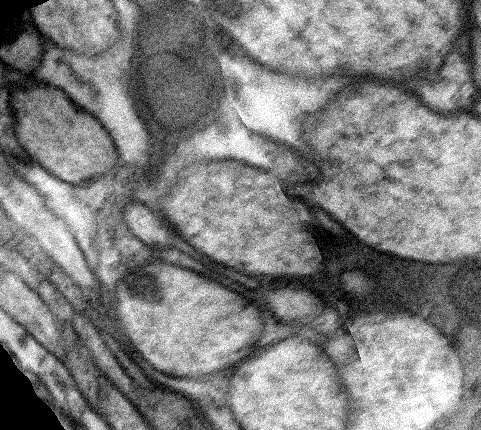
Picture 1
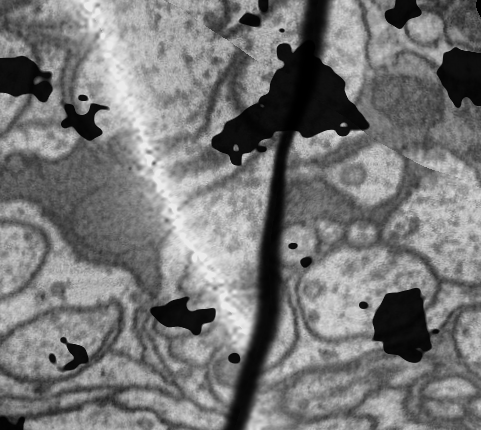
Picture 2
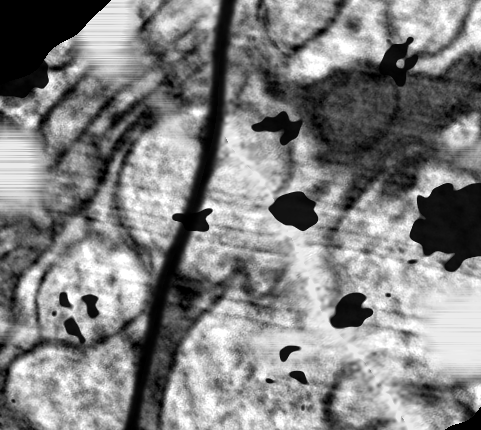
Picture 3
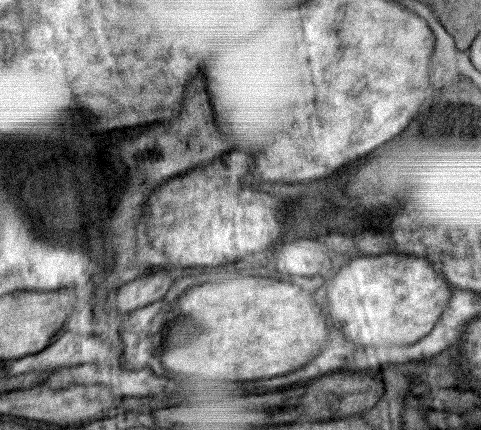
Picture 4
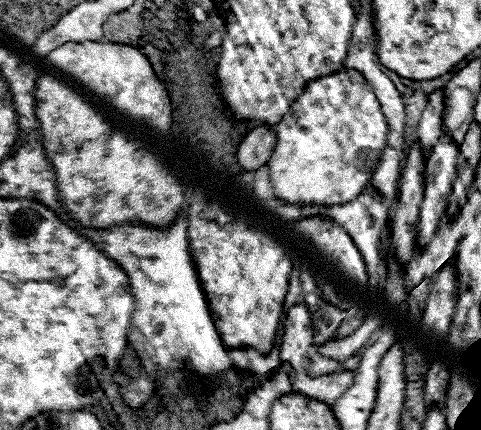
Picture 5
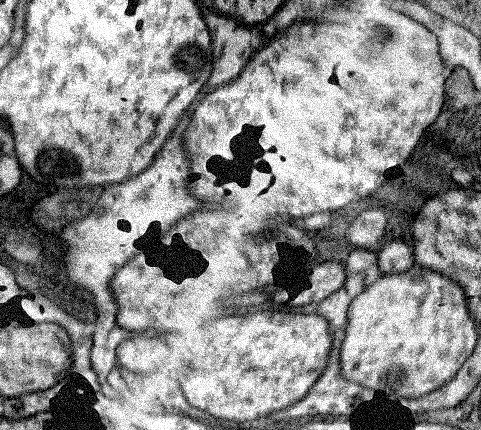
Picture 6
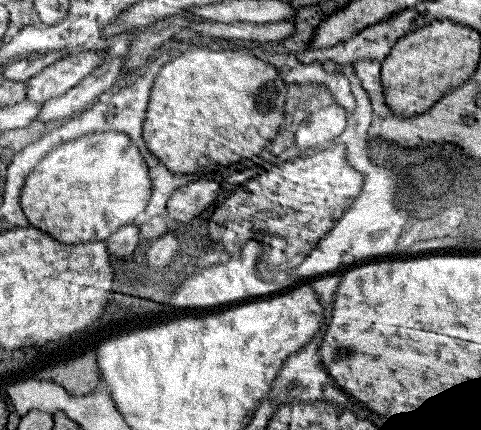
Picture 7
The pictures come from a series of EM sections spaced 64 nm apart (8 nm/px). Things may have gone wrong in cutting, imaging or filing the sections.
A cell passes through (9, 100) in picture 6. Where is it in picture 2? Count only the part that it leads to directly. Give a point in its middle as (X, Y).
(159, 15)

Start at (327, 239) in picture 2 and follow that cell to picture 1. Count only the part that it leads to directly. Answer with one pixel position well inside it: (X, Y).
(327, 321)

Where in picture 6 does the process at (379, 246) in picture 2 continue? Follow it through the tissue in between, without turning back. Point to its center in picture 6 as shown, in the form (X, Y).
(402, 335)

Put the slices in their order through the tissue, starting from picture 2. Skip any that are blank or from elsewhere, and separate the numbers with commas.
2, 4, 3, 1, 7, 5, 6

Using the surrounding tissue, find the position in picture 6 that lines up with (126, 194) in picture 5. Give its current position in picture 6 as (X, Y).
(223, 146)

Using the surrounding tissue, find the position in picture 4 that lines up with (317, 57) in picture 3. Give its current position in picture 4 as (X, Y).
(49, 272)

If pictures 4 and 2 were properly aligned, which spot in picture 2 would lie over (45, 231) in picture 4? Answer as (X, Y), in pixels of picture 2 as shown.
(87, 255)

